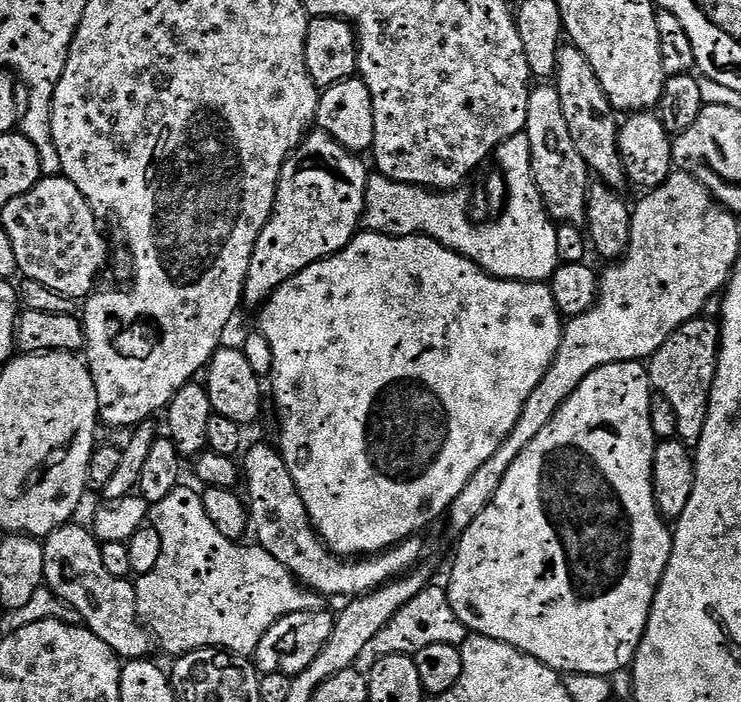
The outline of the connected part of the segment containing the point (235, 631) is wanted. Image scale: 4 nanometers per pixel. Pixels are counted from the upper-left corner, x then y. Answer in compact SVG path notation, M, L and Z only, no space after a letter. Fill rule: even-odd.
M184 486L176 487L170 495L162 498L154 505L154 518L155 514L156 521L154 521L154 527L161 536L161 552L156 564L135 581L136 601L140 607L140 615L146 621L147 627L154 633L159 645L161 642L166 651L173 652L173 657L179 658L184 653L193 652L199 648L223 648L225 652L235 652L237 654L255 653L256 647L262 642L264 635L283 616L289 616L295 612L307 612L317 607L317 593L301 587L292 572L286 570L286 566L282 566L282 562L278 562L278 558L274 558L274 554L270 554L259 546L240 548L244 546L241 546L237 541L226 538L226 534L222 534L222 530L218 530L218 526L214 526L214 522L208 517L206 506L204 505L204 497L199 491L196 493L192 488L184 488Z

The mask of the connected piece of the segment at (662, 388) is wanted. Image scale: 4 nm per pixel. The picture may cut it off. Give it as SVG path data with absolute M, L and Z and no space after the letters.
M715 319L687 320L679 330L650 358L648 379L659 395L665 396L676 414L679 439L689 446L700 442L704 423L708 418L708 401L712 399L712 383L716 368L692 368L696 360L720 363L720 325Z

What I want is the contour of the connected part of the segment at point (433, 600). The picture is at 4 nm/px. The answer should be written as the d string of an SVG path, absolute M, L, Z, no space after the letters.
M434 584L417 594L415 598L412 599L407 606L403 607L402 610L394 616L391 622L373 638L369 644L369 653L377 657L390 655L415 656L417 653L426 649L427 646L444 644L459 647L461 644L464 644L469 634L468 628L454 613L453 607L450 606L447 589L442 586L438 588Z

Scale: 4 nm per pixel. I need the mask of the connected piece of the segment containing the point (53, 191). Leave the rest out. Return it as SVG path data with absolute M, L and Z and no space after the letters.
M63 174L56 176L45 175L35 188L26 194L14 198L8 203L7 211L16 212L16 220L20 223L18 232L18 255L21 259L19 271L30 280L37 280L42 286L54 290L58 294L67 296L73 301L83 301L97 291L96 279L108 260L108 244L100 233L98 213L92 203L74 186L74 182L67 180Z

